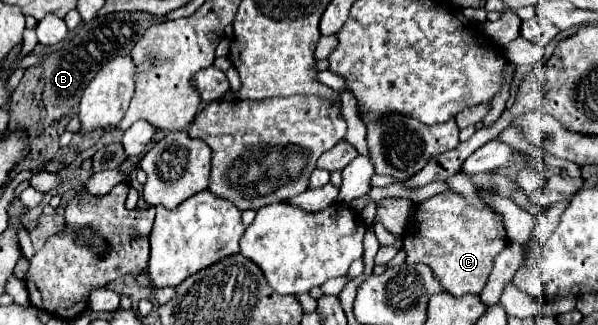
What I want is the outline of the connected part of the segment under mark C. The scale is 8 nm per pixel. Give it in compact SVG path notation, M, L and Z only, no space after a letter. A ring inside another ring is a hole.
M441 192L421 202L403 236L407 264L427 264L449 294L481 294L495 256L509 244L503 216L485 202L469 204L457 192Z

